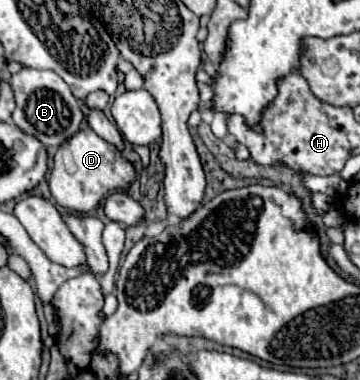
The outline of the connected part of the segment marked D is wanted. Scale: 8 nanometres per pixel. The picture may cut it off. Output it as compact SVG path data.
M89 127L77 131L55 153L55 165L49 177L51 199L57 207L71 215L89 215L101 207L103 197L111 189L127 187L135 179L133 165L107 141L103 141Z

